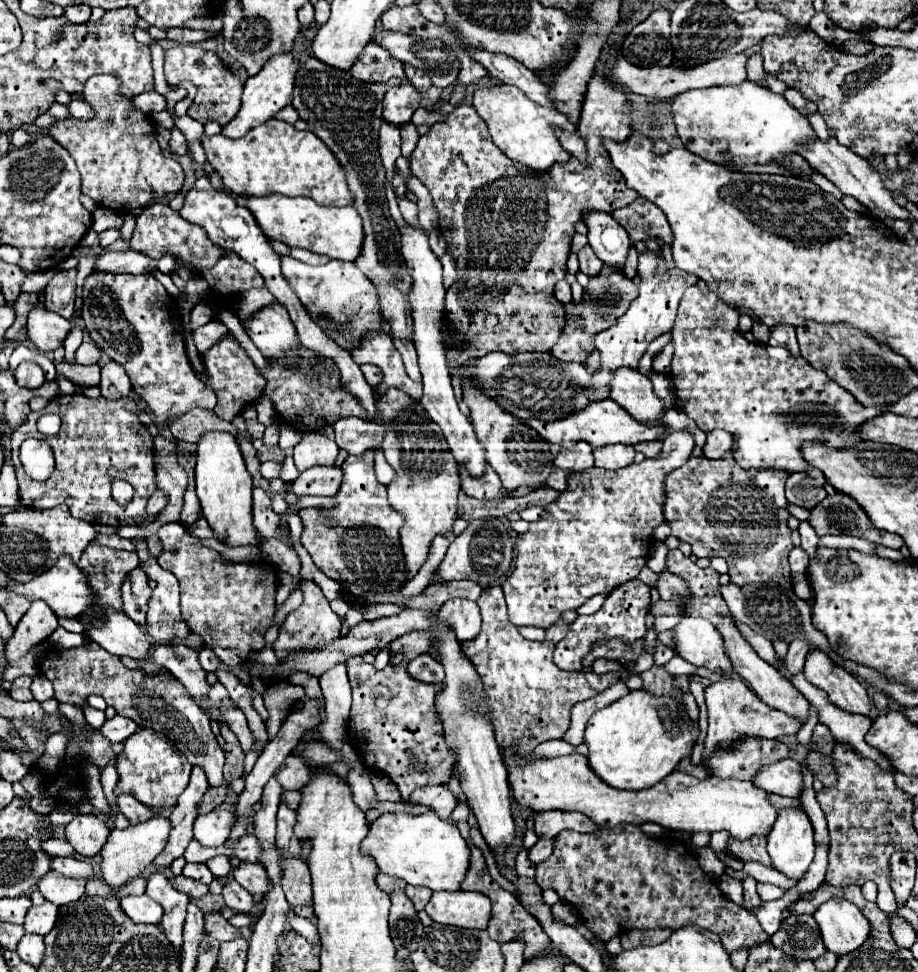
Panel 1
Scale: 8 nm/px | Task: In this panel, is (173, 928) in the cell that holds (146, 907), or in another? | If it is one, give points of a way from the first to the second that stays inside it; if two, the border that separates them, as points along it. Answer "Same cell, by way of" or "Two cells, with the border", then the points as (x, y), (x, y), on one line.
Two cells, with the border (146, 893), (163, 908), (164, 915), (157, 924)

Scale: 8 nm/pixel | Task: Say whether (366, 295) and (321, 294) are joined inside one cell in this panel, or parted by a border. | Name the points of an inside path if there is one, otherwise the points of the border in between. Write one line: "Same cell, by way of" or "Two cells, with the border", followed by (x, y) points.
Same cell, by way of (345, 299)

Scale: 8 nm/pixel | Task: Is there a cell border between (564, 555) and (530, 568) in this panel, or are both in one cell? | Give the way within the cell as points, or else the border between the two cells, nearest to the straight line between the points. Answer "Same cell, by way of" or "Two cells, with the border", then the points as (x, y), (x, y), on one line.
Same cell, by way of (540, 575)

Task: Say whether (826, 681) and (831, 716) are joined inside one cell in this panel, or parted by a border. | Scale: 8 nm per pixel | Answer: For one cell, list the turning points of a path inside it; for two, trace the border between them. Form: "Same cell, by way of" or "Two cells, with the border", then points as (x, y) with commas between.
Two cells, with the border (804, 672), (805, 679), (811, 685), (826, 693), (828, 702), (837, 706), (840, 710), (869, 716)

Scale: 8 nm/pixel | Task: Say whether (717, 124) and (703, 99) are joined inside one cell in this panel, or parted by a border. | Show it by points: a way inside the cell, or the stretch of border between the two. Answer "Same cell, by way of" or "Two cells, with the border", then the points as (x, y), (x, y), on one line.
Same cell, by way of (716, 111)

